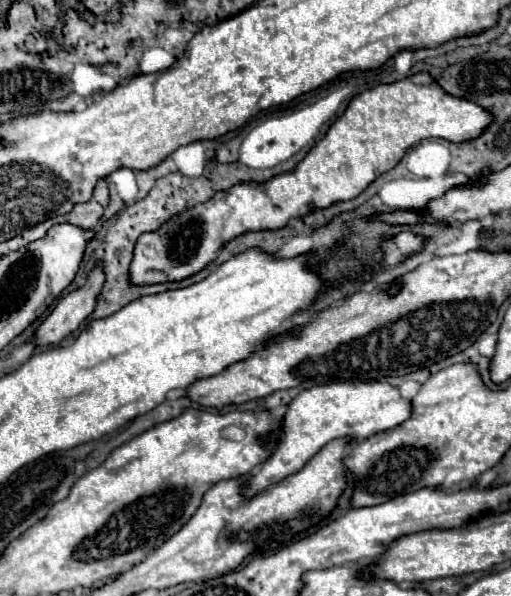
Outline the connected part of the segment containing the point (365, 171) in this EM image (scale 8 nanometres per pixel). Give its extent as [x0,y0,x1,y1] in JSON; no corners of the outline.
[129,72,493,286]

